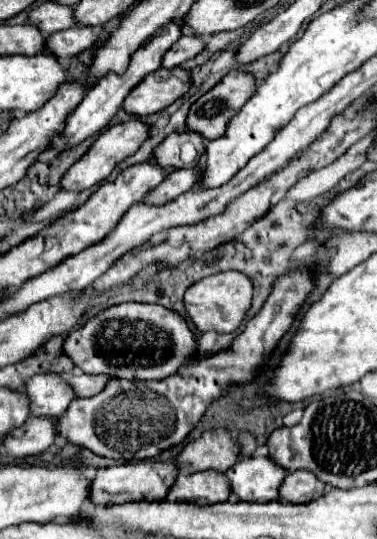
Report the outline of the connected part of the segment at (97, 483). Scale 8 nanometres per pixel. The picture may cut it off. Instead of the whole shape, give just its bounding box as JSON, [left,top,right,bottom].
[92,460,178,504]

